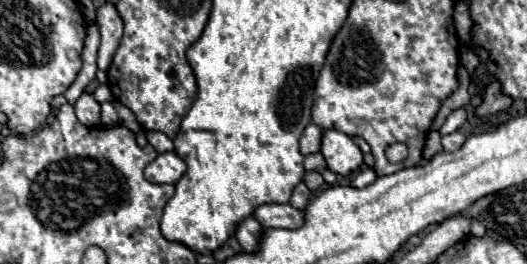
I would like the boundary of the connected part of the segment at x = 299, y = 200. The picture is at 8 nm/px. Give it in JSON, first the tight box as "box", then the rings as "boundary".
{"box":[290,183,310,209],"boundary":[[[300,183],[300,185],[294,189],[292,197],[290,197],[290,205],[296,207],[296,209],[304,209],[304,207],[308,205],[308,195],[310,195],[308,187],[306,187],[304,183]]]}

